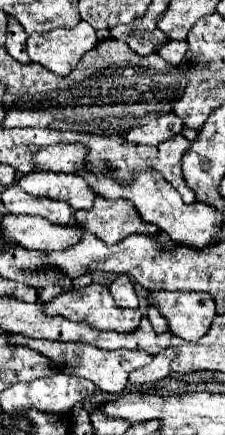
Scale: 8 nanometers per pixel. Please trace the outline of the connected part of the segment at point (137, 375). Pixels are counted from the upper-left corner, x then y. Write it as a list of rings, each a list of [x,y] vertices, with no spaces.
[[[170,349],[154,355],[152,363],[148,363],[148,365],[142,367],[142,369],[132,371],[130,377],[128,377],[128,381],[130,381],[130,383],[136,383],[136,385],[142,385],[142,383],[156,383],[156,381],[164,379],[164,377],[168,375],[168,371],[170,371],[170,359],[172,359],[174,355],[176,355],[176,353],[170,351]]]

